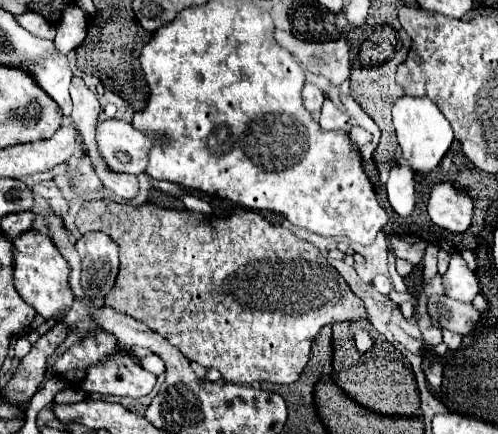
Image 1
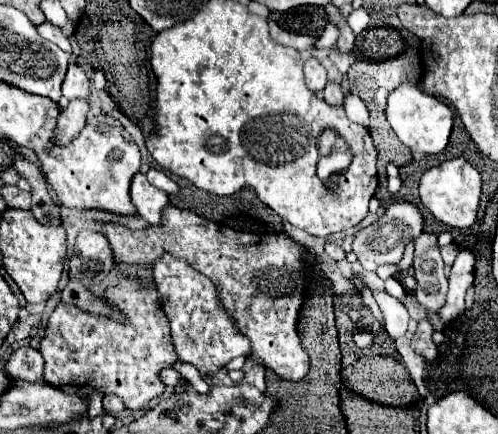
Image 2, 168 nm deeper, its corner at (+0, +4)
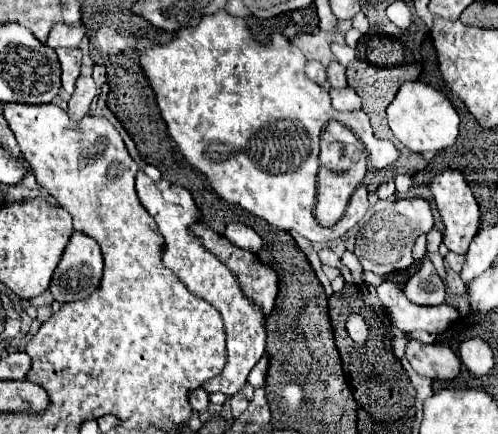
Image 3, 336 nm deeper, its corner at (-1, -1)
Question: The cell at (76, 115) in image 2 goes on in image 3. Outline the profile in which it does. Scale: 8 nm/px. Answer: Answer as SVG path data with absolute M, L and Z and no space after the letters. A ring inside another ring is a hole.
M79 76L75 82L75 92L69 98L69 116L73 120L81 120L95 98L95 82L91 76Z

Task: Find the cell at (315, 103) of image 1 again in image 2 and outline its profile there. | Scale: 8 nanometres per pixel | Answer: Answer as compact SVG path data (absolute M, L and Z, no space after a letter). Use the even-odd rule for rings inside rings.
M310 57L304 65L304 77L306 77L306 85L314 95L320 95L326 87L326 69L320 65L318 59Z

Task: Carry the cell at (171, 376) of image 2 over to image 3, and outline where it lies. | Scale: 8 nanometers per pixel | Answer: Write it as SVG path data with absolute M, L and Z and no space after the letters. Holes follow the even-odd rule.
M203 388L195 390L195 394L191 396L191 406L193 406L197 412L205 412L205 410L209 408L209 394L207 394Z

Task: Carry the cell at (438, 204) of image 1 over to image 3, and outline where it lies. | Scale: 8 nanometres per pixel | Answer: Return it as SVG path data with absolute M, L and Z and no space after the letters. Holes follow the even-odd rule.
M447 170L435 178L435 182L431 184L431 192L433 192L435 204L439 208L439 214L443 218L443 224L445 224L443 244L455 254L465 254L471 240L475 238L475 234L479 230L479 218L481 218L477 200L473 198L469 186L465 184L465 176L457 170Z

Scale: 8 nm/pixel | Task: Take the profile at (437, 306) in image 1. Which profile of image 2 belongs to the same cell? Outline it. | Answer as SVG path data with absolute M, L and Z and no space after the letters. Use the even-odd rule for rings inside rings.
M422 233L416 241L414 251L414 277L416 277L416 299L426 311L440 311L446 303L448 279L444 275L444 261L438 251L434 233Z

